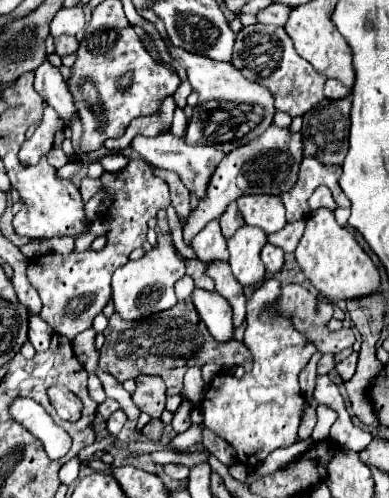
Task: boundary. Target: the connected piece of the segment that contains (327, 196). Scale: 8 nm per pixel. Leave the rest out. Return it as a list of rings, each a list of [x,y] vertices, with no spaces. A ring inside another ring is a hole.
[[[322,186],[322,188],[318,188],[318,190],[310,196],[308,206],[310,206],[310,212],[314,212],[314,210],[318,210],[318,208],[330,208],[330,210],[334,210],[334,208],[336,208],[336,202],[334,202],[330,190],[326,190],[326,186]]]

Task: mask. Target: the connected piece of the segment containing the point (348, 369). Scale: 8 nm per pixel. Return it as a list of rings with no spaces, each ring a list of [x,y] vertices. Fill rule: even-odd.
[[[352,352],[346,360],[342,360],[340,364],[336,364],[336,370],[340,374],[342,380],[350,380],[354,376],[354,370],[356,370],[356,360],[358,360],[358,354]]]

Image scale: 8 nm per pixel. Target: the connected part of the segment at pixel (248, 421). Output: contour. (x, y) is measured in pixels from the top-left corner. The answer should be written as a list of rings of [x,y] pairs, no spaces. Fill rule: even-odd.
[[[266,280],[248,300],[248,326],[244,342],[252,350],[254,368],[242,378],[236,378],[232,374],[214,376],[200,404],[204,424],[228,444],[232,444],[232,448],[236,450],[236,458],[250,468],[260,464],[270,452],[278,448],[288,448],[296,442],[304,408],[298,374],[316,352],[312,342],[302,338],[302,334],[298,334],[286,318],[276,318],[272,324],[262,324],[258,320],[262,306],[266,302],[274,302],[278,294],[280,282]]]

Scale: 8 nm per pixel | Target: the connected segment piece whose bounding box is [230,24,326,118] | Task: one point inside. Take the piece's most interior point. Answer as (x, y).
(265, 55)

